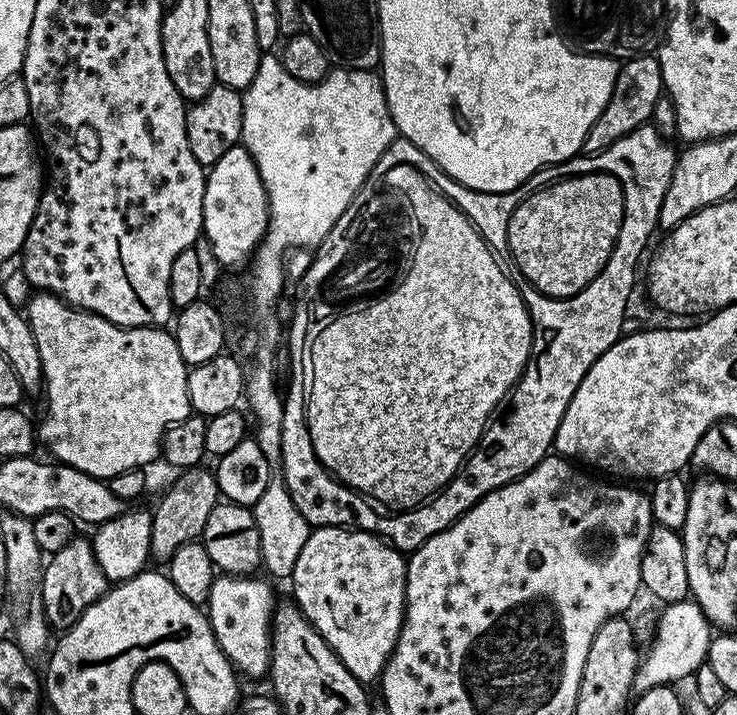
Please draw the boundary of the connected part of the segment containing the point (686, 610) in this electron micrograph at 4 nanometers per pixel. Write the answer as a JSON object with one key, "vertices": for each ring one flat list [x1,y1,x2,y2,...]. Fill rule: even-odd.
{"vertices":[[689,598,680,600,677,604,669,604,659,613,656,634,651,643,647,645,648,653,643,653,640,666,636,669,636,683,634,685,637,693,645,692,651,688,657,688,663,684,675,685,675,680,684,680,691,677,699,670,708,659,708,647,714,635,713,625,708,623,704,611,696,605,696,601]]}

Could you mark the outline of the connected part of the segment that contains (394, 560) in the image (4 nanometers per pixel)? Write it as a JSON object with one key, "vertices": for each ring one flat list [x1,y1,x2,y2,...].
{"vertices":[[316,526,294,562,290,583,294,603,300,612,322,634,322,638,338,654,342,666,361,682,379,681,386,662,398,642,398,634,404,625,406,602,406,556,399,548,393,548,387,540,371,533,353,530,348,526]]}

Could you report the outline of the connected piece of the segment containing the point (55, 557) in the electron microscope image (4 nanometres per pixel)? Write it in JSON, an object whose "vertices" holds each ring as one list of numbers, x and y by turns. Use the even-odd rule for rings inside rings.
{"vertices":[[73,536,70,542,66,542,66,546,62,546,62,550,51,553,38,577,40,606,44,619,53,629,66,630,74,626,74,622,78,622,84,611,102,599,110,587,106,574,102,574,102,568,94,558,91,539,84,537,83,540,82,536]]}

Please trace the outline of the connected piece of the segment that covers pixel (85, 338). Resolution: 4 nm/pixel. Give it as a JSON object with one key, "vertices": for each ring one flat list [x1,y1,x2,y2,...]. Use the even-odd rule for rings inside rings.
{"vertices":[[37,291,36,297,26,307,26,319,32,328,34,342,38,342,38,354,42,358,42,370,44,371,43,399,48,399,48,405,44,408,44,421,38,424,38,440,53,452,55,459,61,464,68,464,72,468,82,470,86,474,96,477,97,480,107,482,114,474,122,474,122,470,134,470,144,468,152,459,161,455,160,442,164,438,164,431,171,424,182,422,192,412,192,403,188,401,188,370,182,354,178,354,175,335,171,331,160,326,146,328,121,328,118,324,111,324,106,318,95,316,92,312,86,312,83,308,74,308,64,303,59,296,50,292]]}

